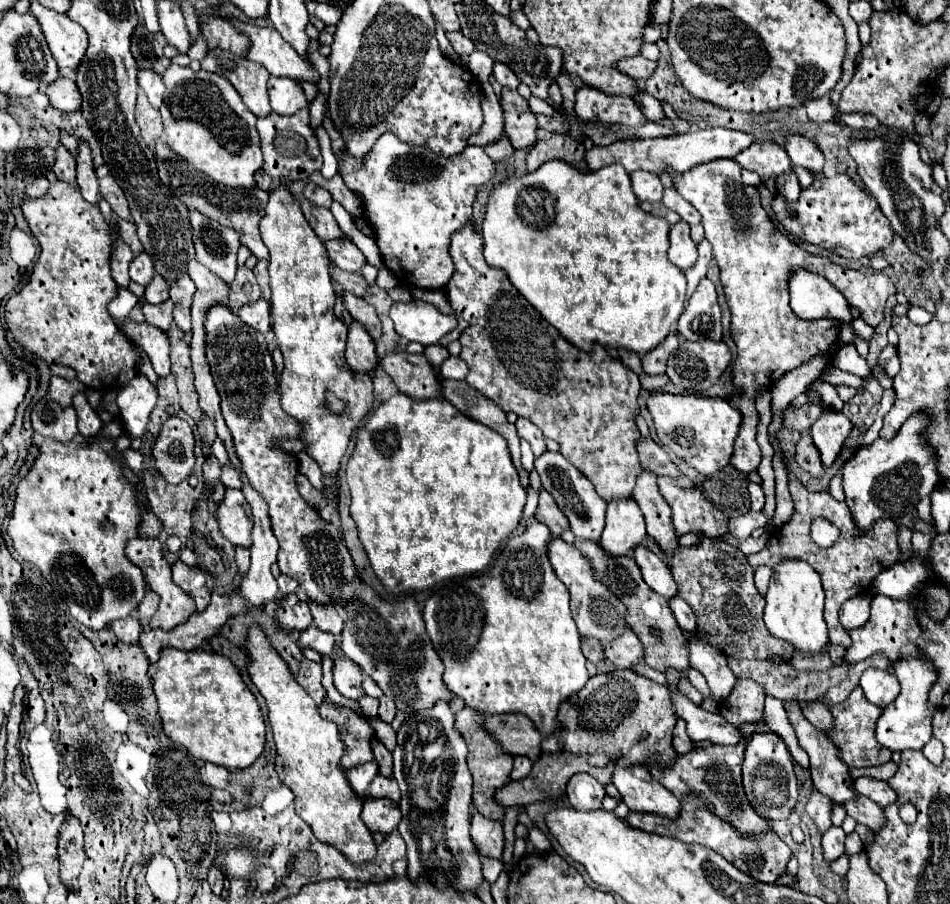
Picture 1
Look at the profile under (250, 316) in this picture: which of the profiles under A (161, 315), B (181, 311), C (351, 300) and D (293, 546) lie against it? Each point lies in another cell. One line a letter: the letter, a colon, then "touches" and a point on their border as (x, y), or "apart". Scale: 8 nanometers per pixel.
A: apart
B: apart
C: apart
D: touches (248, 324)

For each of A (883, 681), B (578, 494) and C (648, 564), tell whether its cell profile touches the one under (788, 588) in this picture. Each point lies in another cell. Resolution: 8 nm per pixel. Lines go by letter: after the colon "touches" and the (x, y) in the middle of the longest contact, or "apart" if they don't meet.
A: apart
B: apart
C: apart

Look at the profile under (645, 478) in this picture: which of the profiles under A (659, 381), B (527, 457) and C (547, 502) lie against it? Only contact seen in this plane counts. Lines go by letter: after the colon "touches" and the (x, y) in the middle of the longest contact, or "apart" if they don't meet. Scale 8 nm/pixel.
A: apart
B: apart
C: apart

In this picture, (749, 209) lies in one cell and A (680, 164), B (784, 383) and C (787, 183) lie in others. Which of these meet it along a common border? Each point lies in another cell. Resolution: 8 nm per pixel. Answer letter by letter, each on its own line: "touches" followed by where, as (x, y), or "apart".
A: touches (696, 164)
B: touches (799, 366)
C: apart

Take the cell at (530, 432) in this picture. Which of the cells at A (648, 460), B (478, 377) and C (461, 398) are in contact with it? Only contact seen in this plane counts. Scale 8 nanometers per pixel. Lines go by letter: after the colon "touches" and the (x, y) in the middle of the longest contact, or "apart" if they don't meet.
A: apart
B: touches (535, 424)
C: touches (516, 432)

